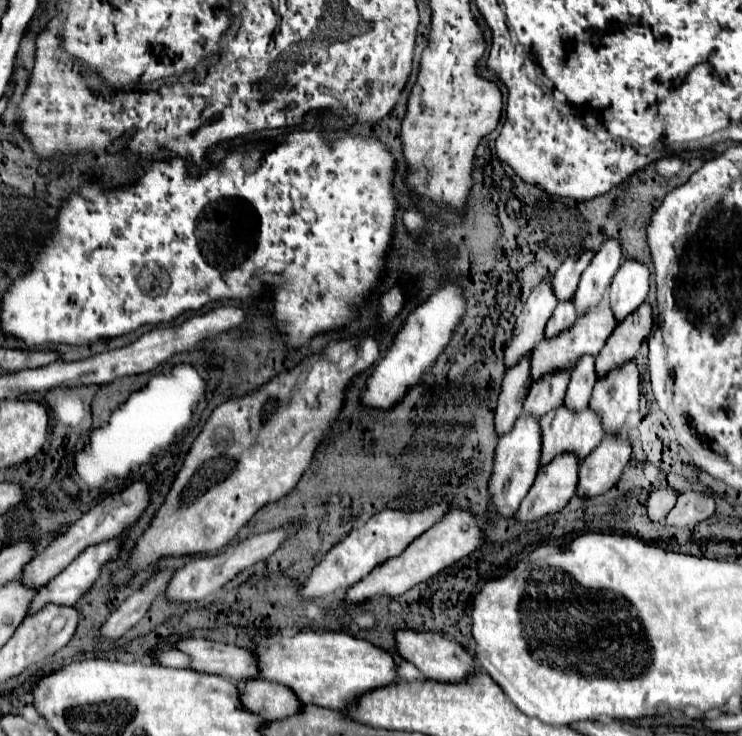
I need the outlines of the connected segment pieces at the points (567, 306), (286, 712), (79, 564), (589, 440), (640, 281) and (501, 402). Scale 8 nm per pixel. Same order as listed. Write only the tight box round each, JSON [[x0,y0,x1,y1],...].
[[546,300,578,338],[242,678,302,720],[28,538,120,616],[540,406,604,468],[608,260,648,322],[494,358,530,438]]

